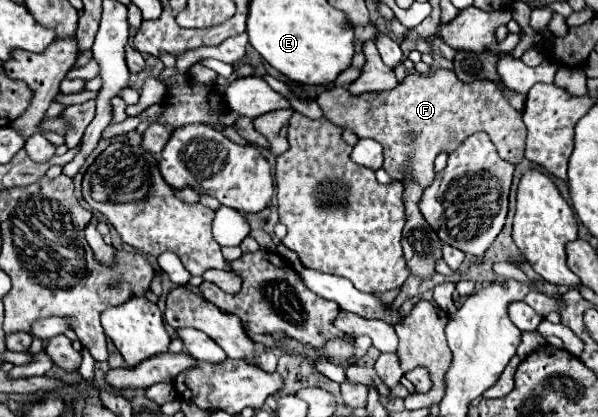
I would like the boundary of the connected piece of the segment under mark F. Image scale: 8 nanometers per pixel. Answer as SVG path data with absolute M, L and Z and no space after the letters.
M435 70L429 76L409 74L391 92L373 92L353 96L341 86L327 88L317 104L323 116L341 128L353 130L359 138L377 140L385 152L385 172L393 180L409 170L421 188L433 182L435 156L445 150L453 152L467 136L475 132L487 132L497 148L497 154L513 164L523 160L525 152L525 124L521 112L513 110L501 90L489 80L475 80L471 84L461 82L453 70Z

